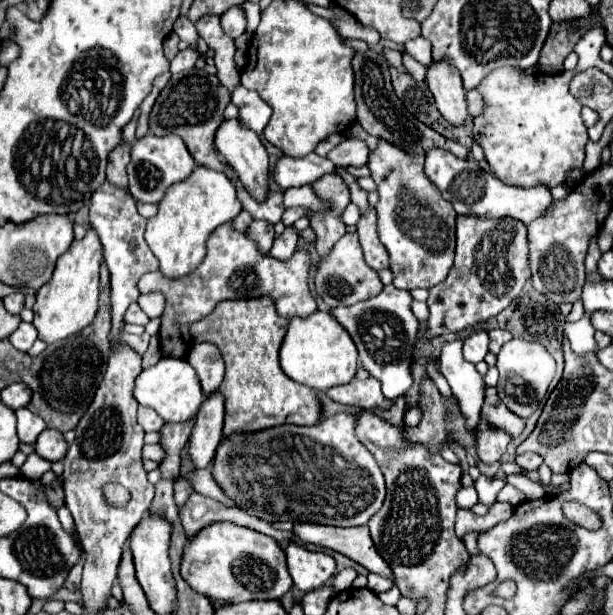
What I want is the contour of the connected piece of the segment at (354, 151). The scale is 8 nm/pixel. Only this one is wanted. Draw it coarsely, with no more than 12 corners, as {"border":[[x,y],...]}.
{"border":[[345,138],[327,154],[337,166],[363,166],[369,150]]}

